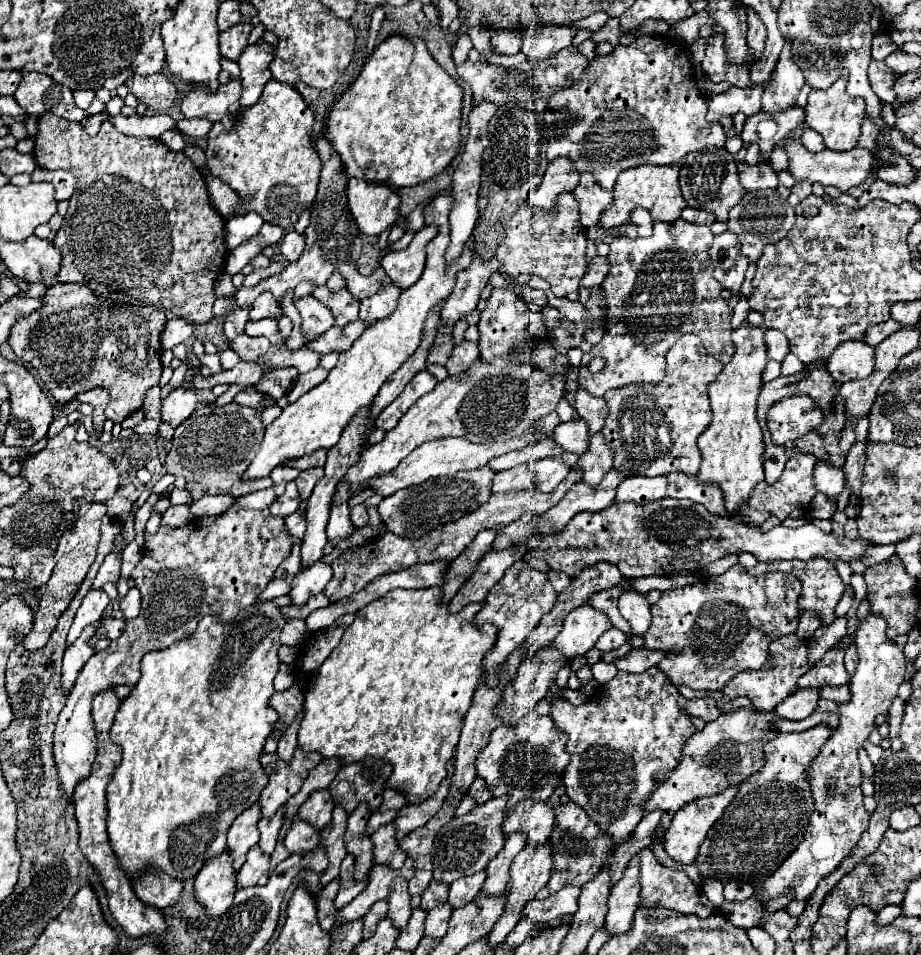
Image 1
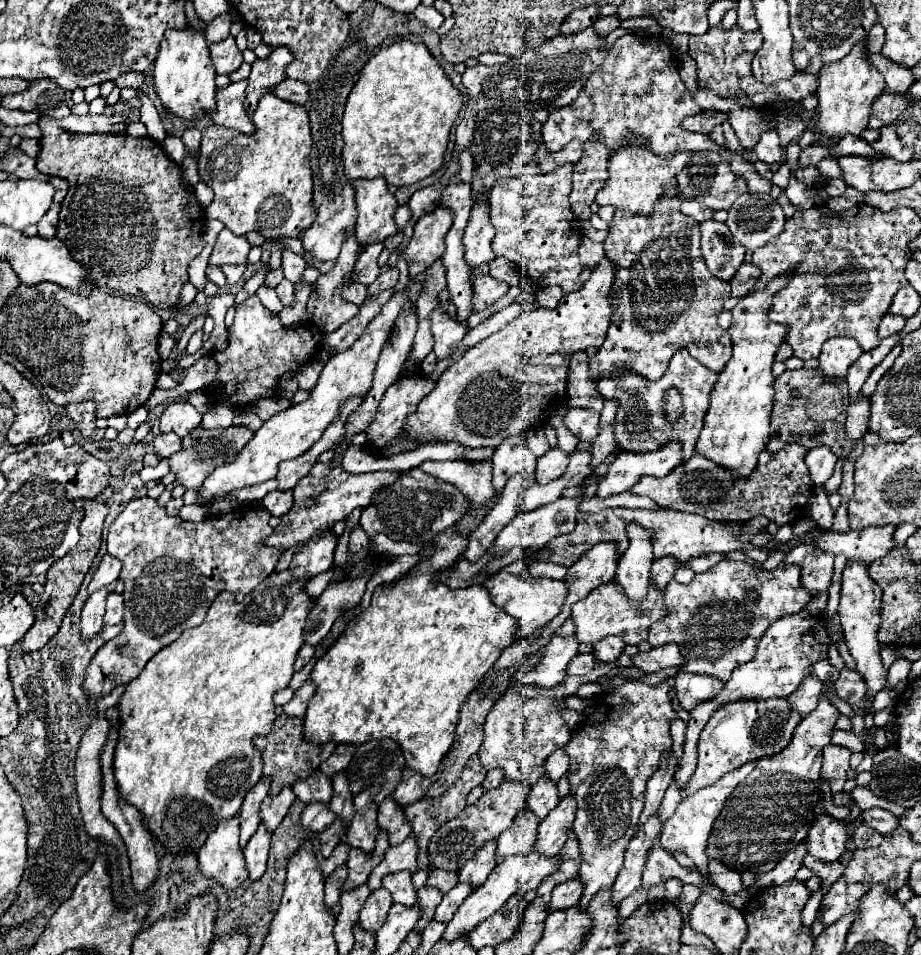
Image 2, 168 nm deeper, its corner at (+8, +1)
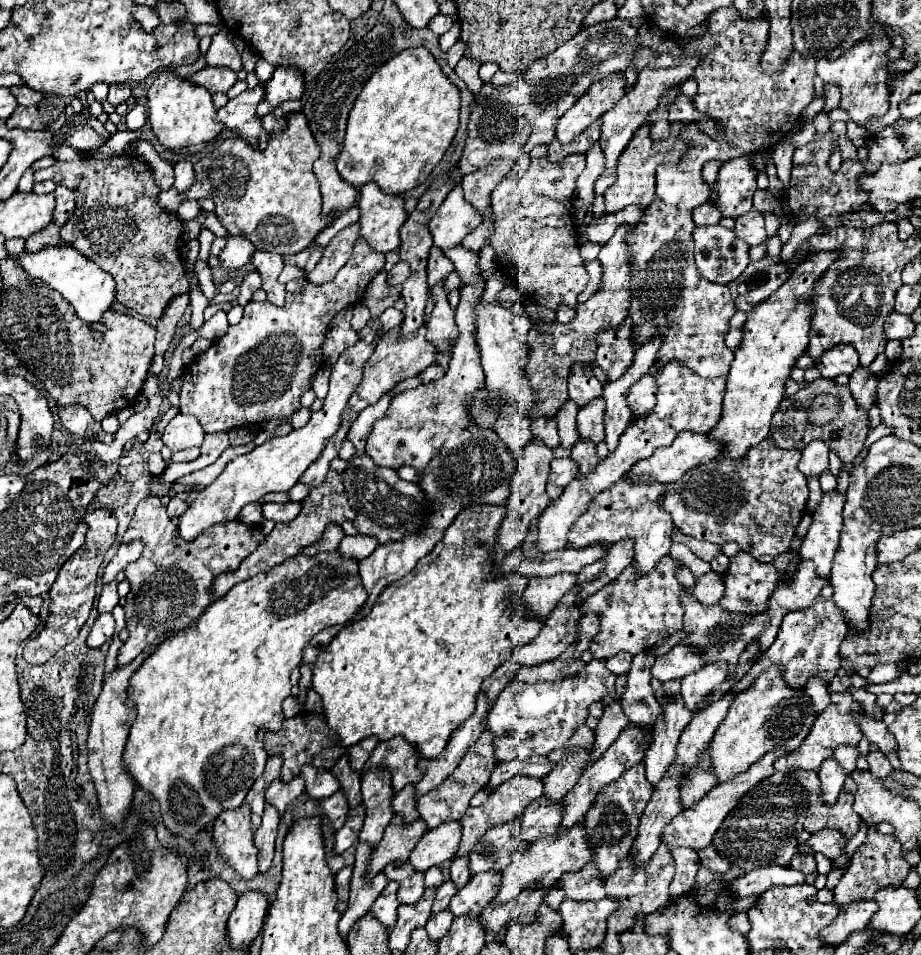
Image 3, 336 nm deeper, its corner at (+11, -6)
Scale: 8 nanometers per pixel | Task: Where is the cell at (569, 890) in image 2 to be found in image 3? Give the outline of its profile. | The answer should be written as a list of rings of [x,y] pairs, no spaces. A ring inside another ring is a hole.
[[[592,861],[586,863],[580,871],[564,875],[560,885],[566,897],[574,901],[600,901],[606,897],[604,881],[600,879],[600,871]]]

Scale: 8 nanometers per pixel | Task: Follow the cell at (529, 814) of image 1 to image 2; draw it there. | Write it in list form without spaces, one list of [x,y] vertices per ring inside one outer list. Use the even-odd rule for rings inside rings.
[[[543,776],[543,780],[539,780],[535,786],[531,786],[527,798],[525,798],[525,808],[529,808],[539,822],[559,804],[557,798],[557,784],[551,782],[547,776]]]

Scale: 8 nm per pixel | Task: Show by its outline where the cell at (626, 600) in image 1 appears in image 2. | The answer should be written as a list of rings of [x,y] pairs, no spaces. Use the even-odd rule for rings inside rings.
[[[631,524],[629,528],[629,550],[621,556],[619,560],[619,568],[615,574],[615,584],[621,586],[623,594],[631,600],[631,602],[643,602],[647,592],[649,592],[649,568],[653,564],[653,550],[649,544],[651,532],[643,532],[643,528],[637,528],[637,524]]]

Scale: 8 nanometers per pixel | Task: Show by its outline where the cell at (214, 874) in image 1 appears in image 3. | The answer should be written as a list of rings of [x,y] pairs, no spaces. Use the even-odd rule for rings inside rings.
[[[244,803],[238,809],[222,811],[214,821],[214,843],[230,867],[244,879],[254,879],[258,875],[258,851],[254,847],[250,815],[250,805]]]

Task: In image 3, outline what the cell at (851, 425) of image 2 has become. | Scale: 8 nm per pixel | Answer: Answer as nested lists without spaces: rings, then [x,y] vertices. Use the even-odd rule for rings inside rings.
[[[858,367],[858,369],[850,375],[848,387],[850,387],[856,403],[858,403],[864,411],[868,411],[868,409],[874,405],[874,401],[876,401],[876,383],[878,383],[878,381],[876,381],[876,375],[874,375],[870,369],[864,369],[864,367]]]

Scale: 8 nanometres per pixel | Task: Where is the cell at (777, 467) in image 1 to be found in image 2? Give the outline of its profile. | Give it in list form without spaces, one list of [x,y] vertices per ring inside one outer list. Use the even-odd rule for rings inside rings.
[[[785,370],[773,384],[775,402],[771,412],[771,438],[767,444],[769,452],[779,452],[791,442],[805,446],[829,446],[839,458],[849,456],[851,444],[843,436],[843,420],[849,406],[849,388],[843,378],[825,376],[823,370]]]

